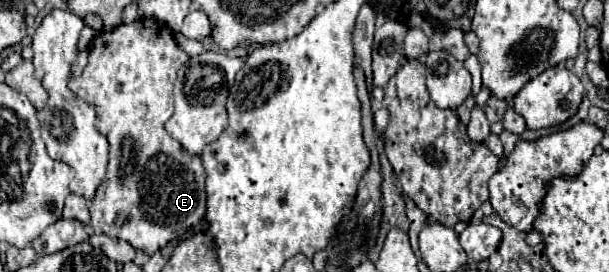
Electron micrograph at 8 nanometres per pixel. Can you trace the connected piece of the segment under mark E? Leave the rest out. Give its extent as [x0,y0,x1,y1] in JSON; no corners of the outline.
[69,19,205,255]

